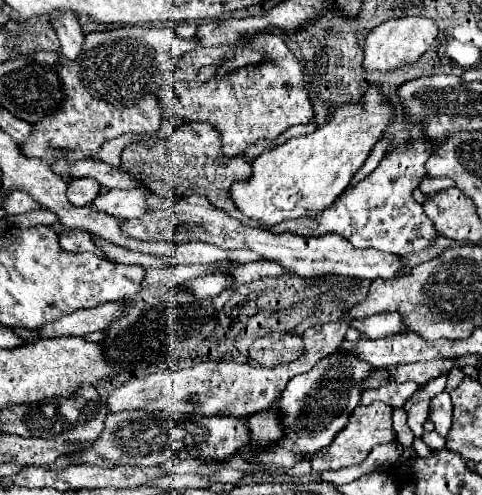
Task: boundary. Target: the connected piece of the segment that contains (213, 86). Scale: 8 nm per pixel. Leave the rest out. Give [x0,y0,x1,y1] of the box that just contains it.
[161,34,313,156]

